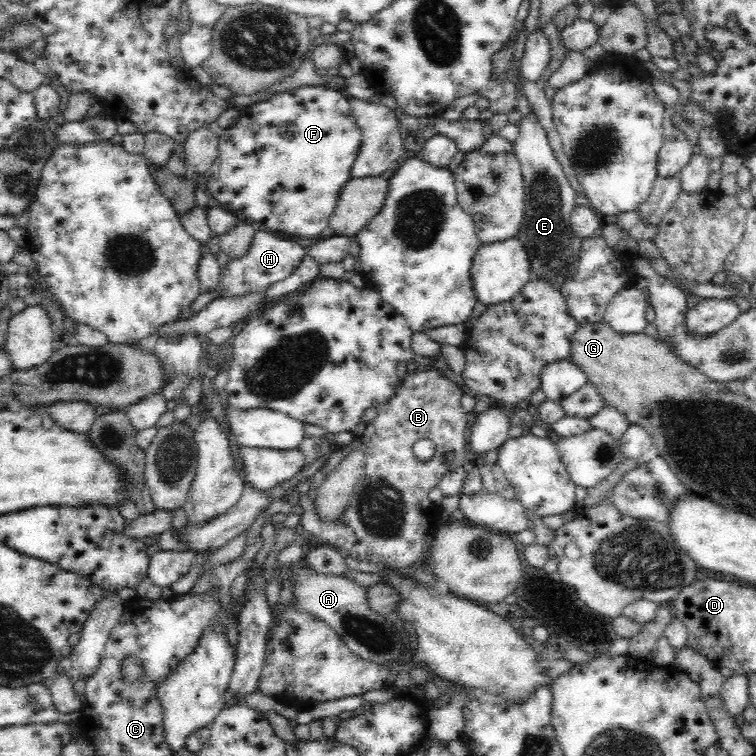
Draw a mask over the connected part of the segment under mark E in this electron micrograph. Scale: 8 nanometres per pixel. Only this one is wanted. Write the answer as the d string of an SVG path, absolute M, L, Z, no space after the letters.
M529 106L530 112L520 118L520 134L513 143L516 158L521 164L525 184L525 215L518 239L525 245L529 255L530 270L538 280L548 280L559 289L576 272L582 239L570 228L570 217L576 207L576 193L570 187L562 166L554 156L553 149L538 115Z

